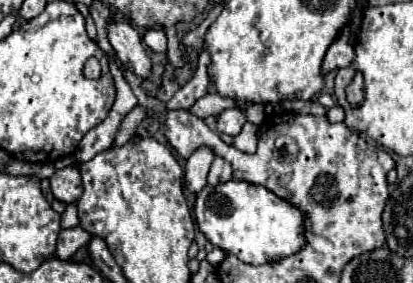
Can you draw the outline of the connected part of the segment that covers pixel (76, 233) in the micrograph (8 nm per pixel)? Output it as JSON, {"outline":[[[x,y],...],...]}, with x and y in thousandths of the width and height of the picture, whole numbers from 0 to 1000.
{"outline":[[[172,806],[172,813],[148,813],[143,848],[138,848],[138,883],[133,912],[143,919],[167,919],[196,869],[206,869],[220,848],[220,834],[201,806]]]}

